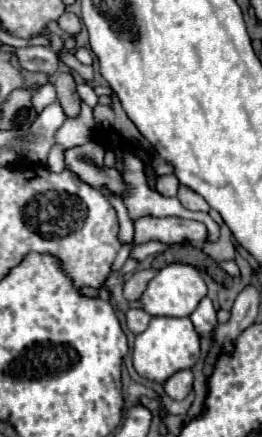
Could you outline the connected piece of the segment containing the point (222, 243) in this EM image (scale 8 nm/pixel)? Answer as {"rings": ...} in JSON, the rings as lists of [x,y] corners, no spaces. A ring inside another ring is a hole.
{"rings":[[[218,239],[218,241],[214,241],[214,243],[204,243],[202,245],[202,251],[206,253],[206,255],[210,255],[214,261],[230,261],[230,259],[234,259],[234,255],[236,255],[236,249],[234,249],[234,245],[232,245],[232,241],[230,239]]]}

